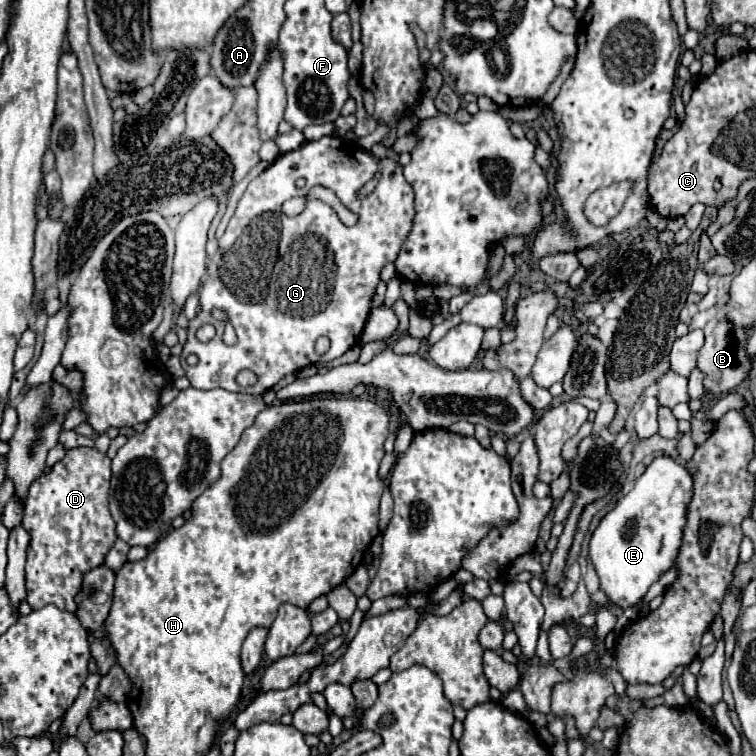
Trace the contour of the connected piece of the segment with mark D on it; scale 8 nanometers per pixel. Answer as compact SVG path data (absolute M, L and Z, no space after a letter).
M72 448L66 456L32 482L22 526L30 534L26 560L26 602L32 610L54 604L76 612L76 594L82 590L86 570L102 566L110 546L116 542L116 524L108 512L110 458L96 448Z

